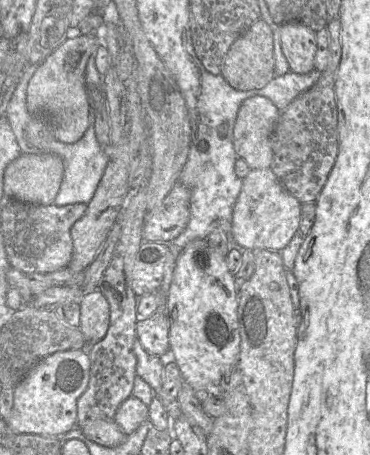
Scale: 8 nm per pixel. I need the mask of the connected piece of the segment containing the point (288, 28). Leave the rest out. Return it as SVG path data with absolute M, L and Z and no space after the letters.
M286 23L279 26L281 47L290 71L307 74L315 69L316 32L300 23Z

